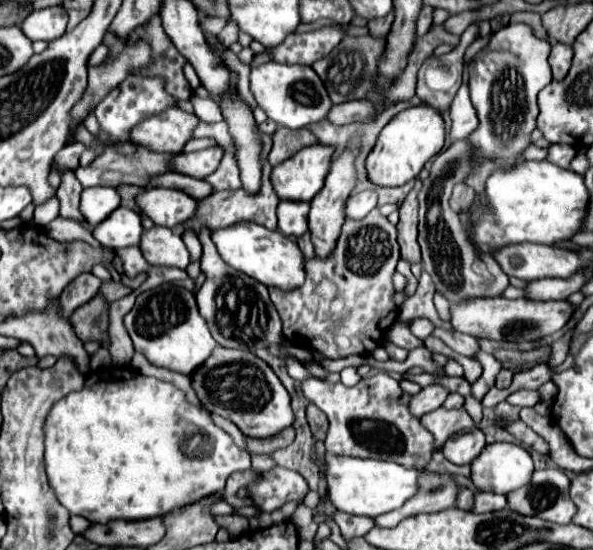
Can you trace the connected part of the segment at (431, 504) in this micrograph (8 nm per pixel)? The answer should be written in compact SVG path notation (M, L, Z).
M420 472L420 492L416 492L400 510L382 514L376 518L378 526L392 528L400 520L420 512L440 512L456 506L460 484L450 472Z

